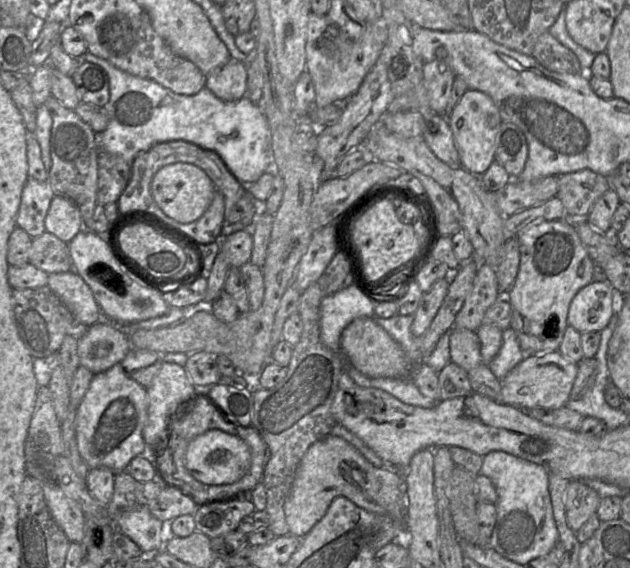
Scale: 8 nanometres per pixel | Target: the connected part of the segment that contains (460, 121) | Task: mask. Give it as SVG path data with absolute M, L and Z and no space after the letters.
M474 89L464 93L449 115L449 125L462 168L474 175L484 175L495 161L501 124L499 110L490 96Z

